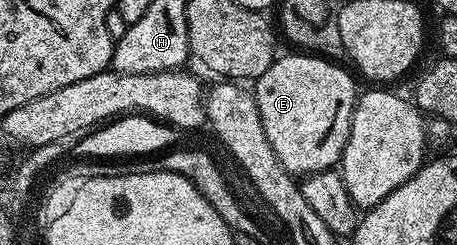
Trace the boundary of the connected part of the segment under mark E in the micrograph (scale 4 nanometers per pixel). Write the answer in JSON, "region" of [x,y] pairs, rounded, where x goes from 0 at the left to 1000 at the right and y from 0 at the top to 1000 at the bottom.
{"region":[[[687,216],[646,220],[654,224],[613,220],[602,253],[589,265],[589,282],[580,282],[580,298],[571,298],[571,314],[556,327],[554,384],[562,445],[571,461],[580,559],[589,559],[597,624],[606,624],[606,657],[615,657],[615,673],[635,714],[670,722],[698,698],[726,694],[748,653],[751,612],[764,576],[781,367],[777,371],[777,339],[768,327],[770,294],[740,273],[722,237]]]}

